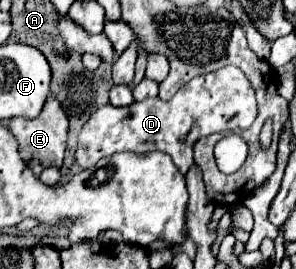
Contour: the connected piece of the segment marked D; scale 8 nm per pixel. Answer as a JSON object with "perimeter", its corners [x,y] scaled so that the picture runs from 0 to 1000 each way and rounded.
{"perimeter":[[[767,242],[740,264],[645,294],[571,375],[544,375],[537,361],[524,361],[456,375],[429,398],[382,390],[334,398],[267,494],[267,554],[253,599],[280,628],[294,628],[314,621],[334,591],[402,561],[443,569],[557,561],[578,576],[584,606],[611,628],[611,643],[632,643],[632,628],[652,613],[652,532],[672,509],[834,480],[861,450],[861,435],[868,375],[841,294],[807,249]]]}

